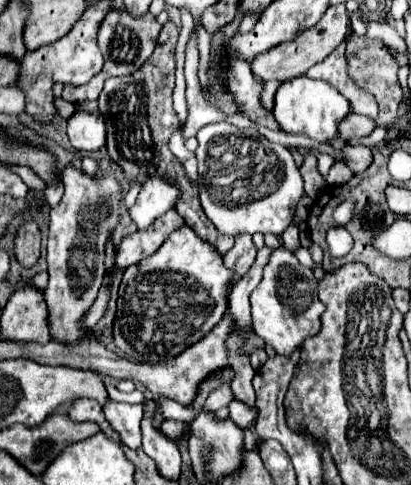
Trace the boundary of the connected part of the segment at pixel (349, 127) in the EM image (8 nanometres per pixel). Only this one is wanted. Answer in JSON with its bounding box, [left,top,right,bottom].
[339,113,375,137]

